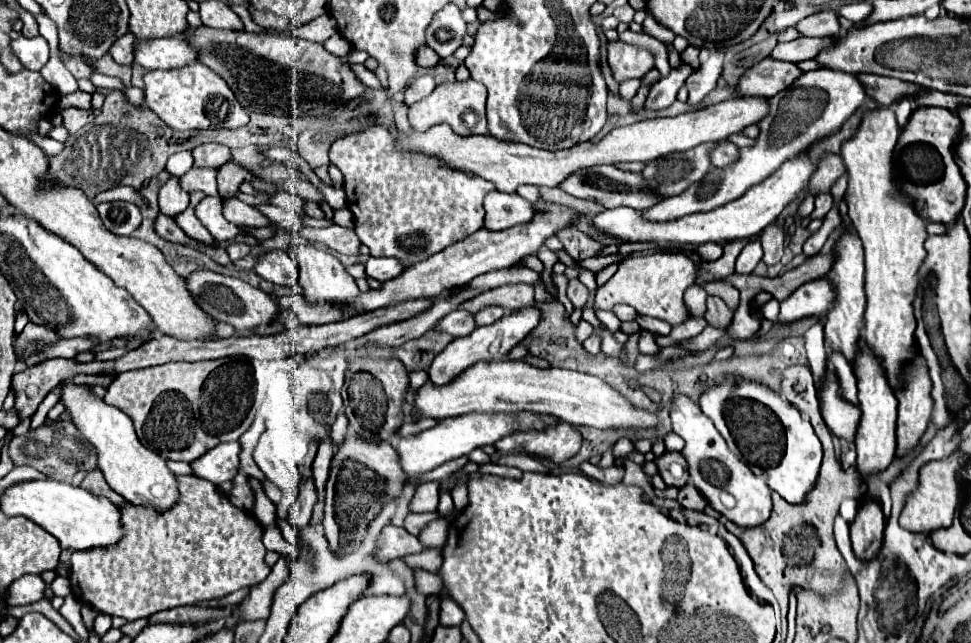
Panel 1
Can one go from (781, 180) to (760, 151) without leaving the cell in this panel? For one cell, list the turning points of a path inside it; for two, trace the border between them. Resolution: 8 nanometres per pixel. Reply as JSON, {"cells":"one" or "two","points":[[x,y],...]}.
{"cells":"two","points":[[752,187],[759,185],[764,179],[778,171],[784,163],[799,157]]}

